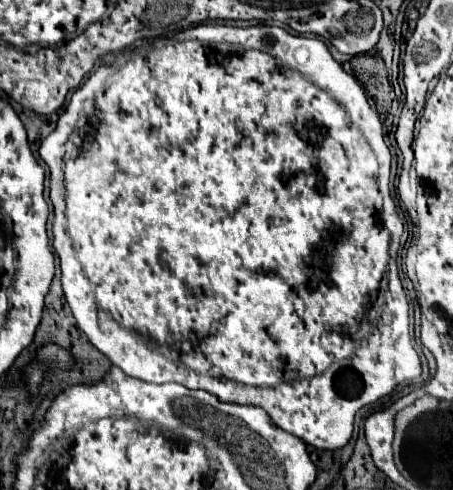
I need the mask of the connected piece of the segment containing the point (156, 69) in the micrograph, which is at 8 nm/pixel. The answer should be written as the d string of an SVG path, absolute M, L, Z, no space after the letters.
M218 23L197 25L195 29L175 33L171 39L158 39L160 41L133 51L119 53L113 65L103 63L73 93L55 131L47 135L39 147L39 157L51 171L49 197L55 207L53 247L61 259L63 291L77 327L87 335L93 347L131 377L151 383L179 383L187 389L209 391L221 401L261 407L277 427L303 439L307 445L317 449L341 449L351 439L353 419L361 407L389 395L399 383L411 381L423 371L409 337L407 297L397 266L404 227L396 204L392 196L389 197L392 156L383 137L379 113L369 105L354 75L343 71L327 45L317 37L293 35L279 26L261 23L247 28Z

